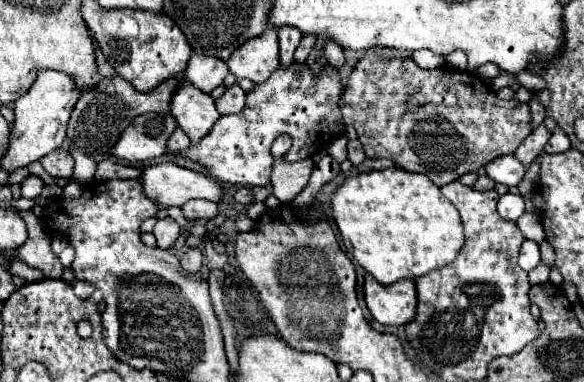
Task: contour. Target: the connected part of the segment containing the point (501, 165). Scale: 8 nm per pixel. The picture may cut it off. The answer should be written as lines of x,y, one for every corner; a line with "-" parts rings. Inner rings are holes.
509,155
509,157
497,157
497,161
489,161
489,165
485,165
485,173
495,183
511,187
523,179
525,167
513,155

